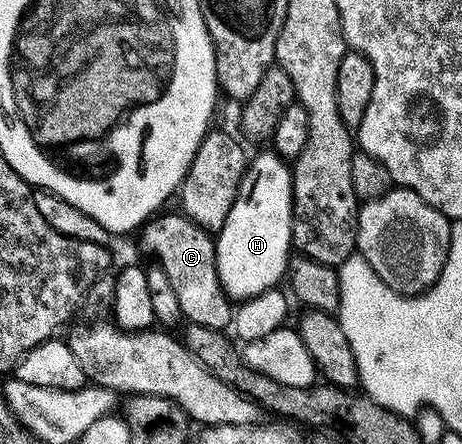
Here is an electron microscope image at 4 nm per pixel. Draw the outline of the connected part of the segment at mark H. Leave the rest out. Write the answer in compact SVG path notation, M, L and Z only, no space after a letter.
M280 152L252 154L246 164L241 186L237 189L237 199L221 229L216 230L217 273L225 293L238 302L259 295L263 291L280 286L286 276L291 260L293 243L293 175L290 166Z

